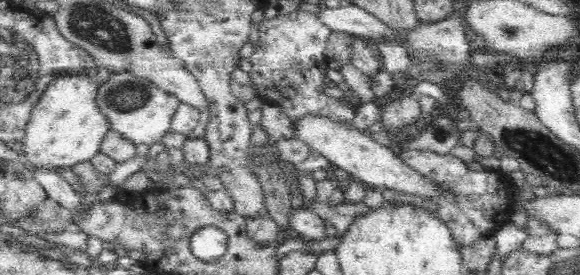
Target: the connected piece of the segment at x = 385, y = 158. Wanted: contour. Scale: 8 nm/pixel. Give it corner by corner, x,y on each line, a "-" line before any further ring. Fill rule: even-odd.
307,112
292,121
294,137
307,144
311,151
319,152
328,158
335,166
346,170
355,180
367,182
372,187
381,190
389,189
420,196
435,196
435,185
427,184
419,174
407,168
407,165
396,156
390,148
378,144
367,131
353,126
353,118
334,118
330,114
313,114

